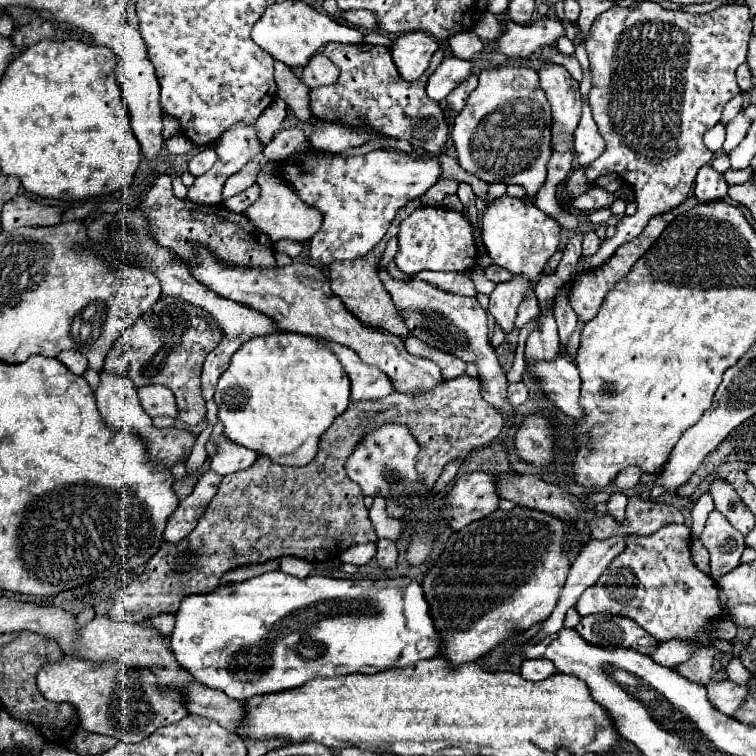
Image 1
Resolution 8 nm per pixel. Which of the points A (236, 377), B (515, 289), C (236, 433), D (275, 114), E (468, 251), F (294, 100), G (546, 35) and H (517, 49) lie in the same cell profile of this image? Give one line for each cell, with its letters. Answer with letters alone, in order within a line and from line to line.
A C
B
D
E
F
G H

